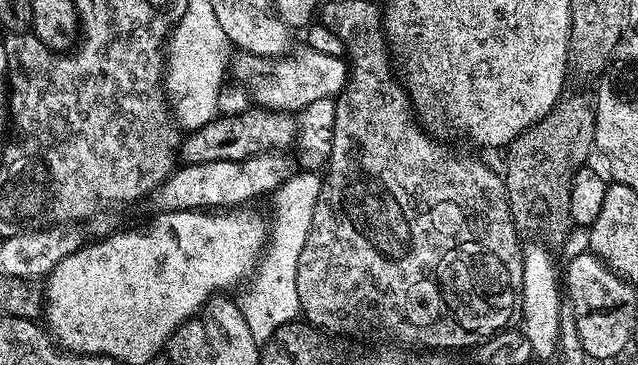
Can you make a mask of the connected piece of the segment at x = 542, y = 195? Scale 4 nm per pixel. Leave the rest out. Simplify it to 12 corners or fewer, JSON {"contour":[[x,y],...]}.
{"contour":[[575,92],[508,144],[520,233],[556,246],[569,190],[595,148],[595,105]]}

